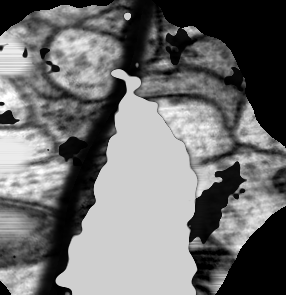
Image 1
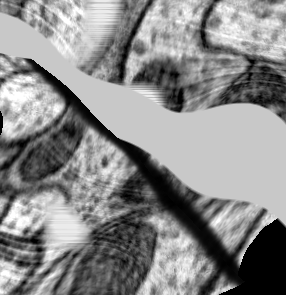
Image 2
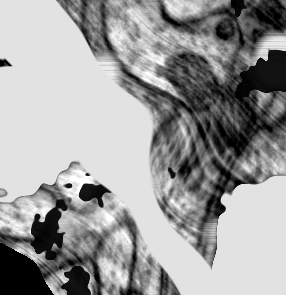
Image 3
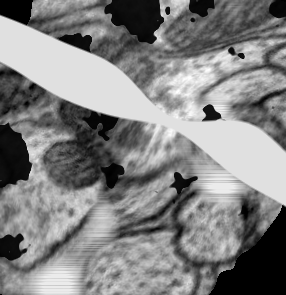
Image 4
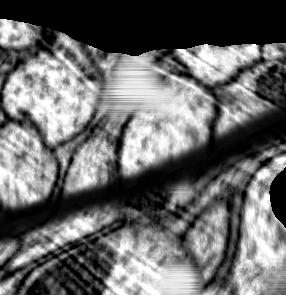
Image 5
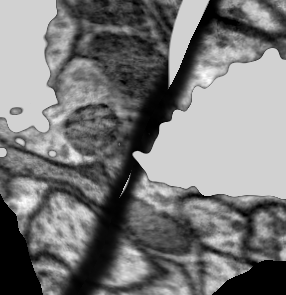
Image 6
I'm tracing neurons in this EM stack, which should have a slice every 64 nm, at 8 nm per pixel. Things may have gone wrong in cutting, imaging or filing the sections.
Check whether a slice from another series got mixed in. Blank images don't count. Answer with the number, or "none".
none

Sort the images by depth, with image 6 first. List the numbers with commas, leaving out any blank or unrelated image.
6, 2, 1, 4, 3, 5

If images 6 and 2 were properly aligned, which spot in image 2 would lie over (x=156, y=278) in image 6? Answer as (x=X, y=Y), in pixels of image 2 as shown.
(x=0, y=142)

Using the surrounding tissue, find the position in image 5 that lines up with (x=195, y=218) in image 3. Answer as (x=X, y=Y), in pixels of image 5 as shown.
(x=81, y=230)

